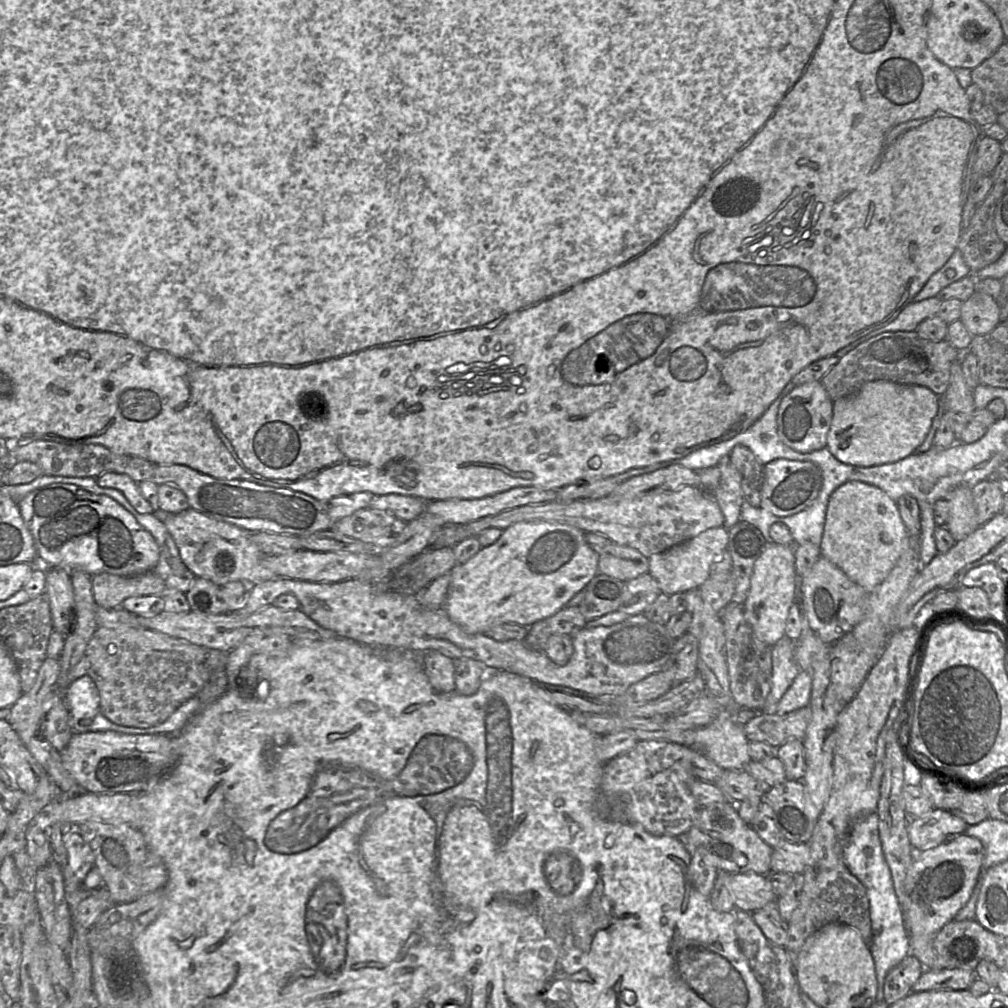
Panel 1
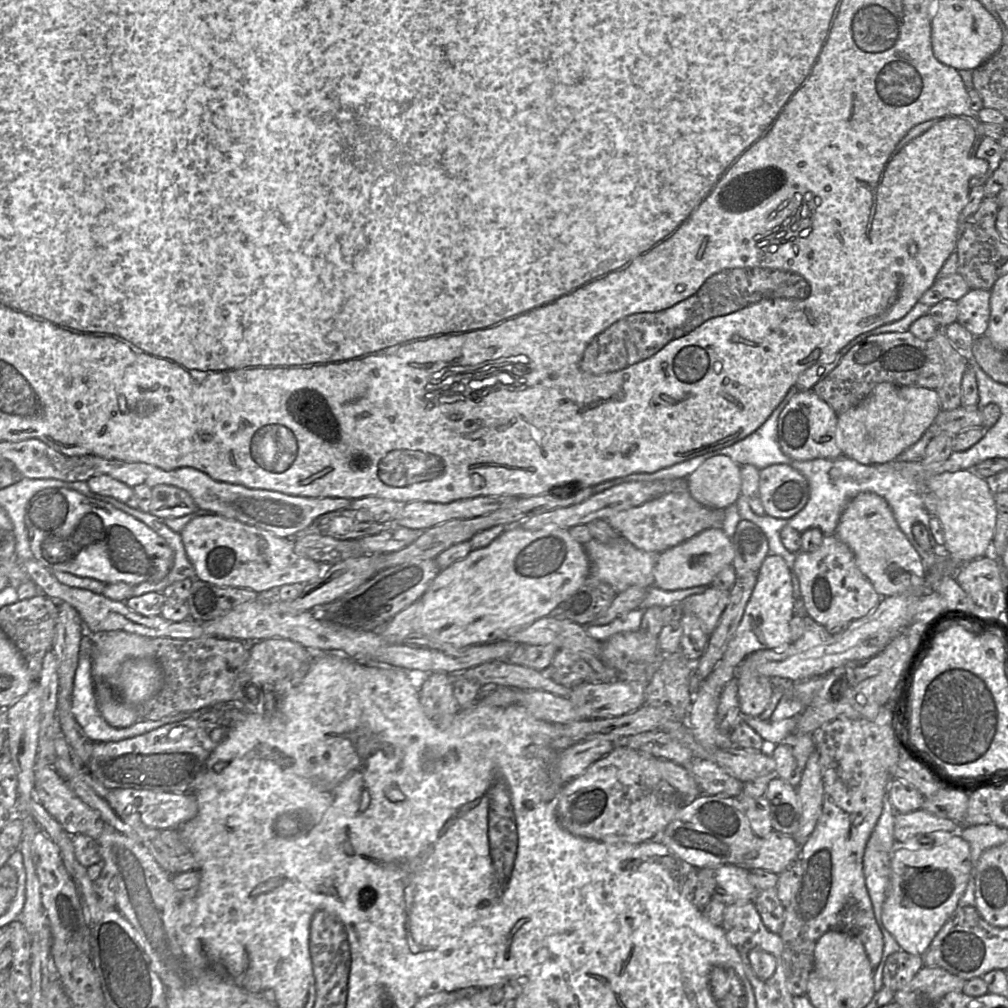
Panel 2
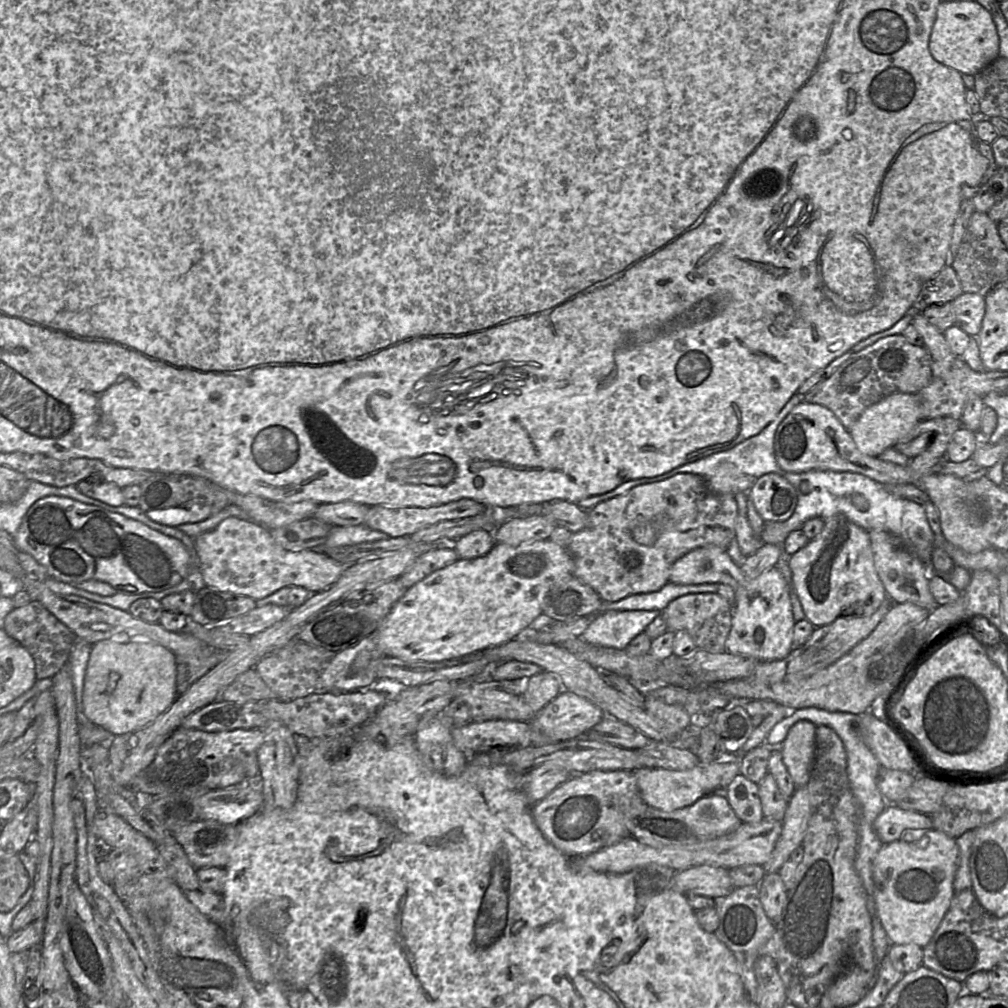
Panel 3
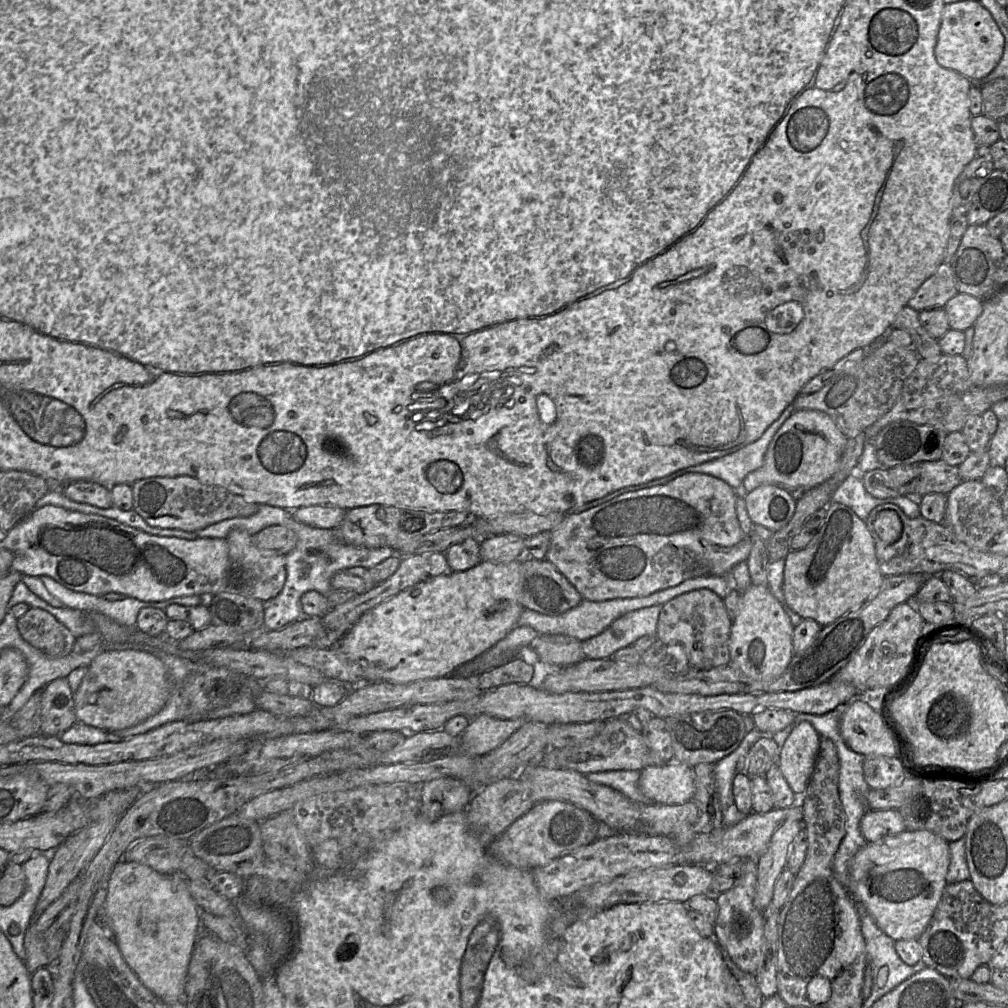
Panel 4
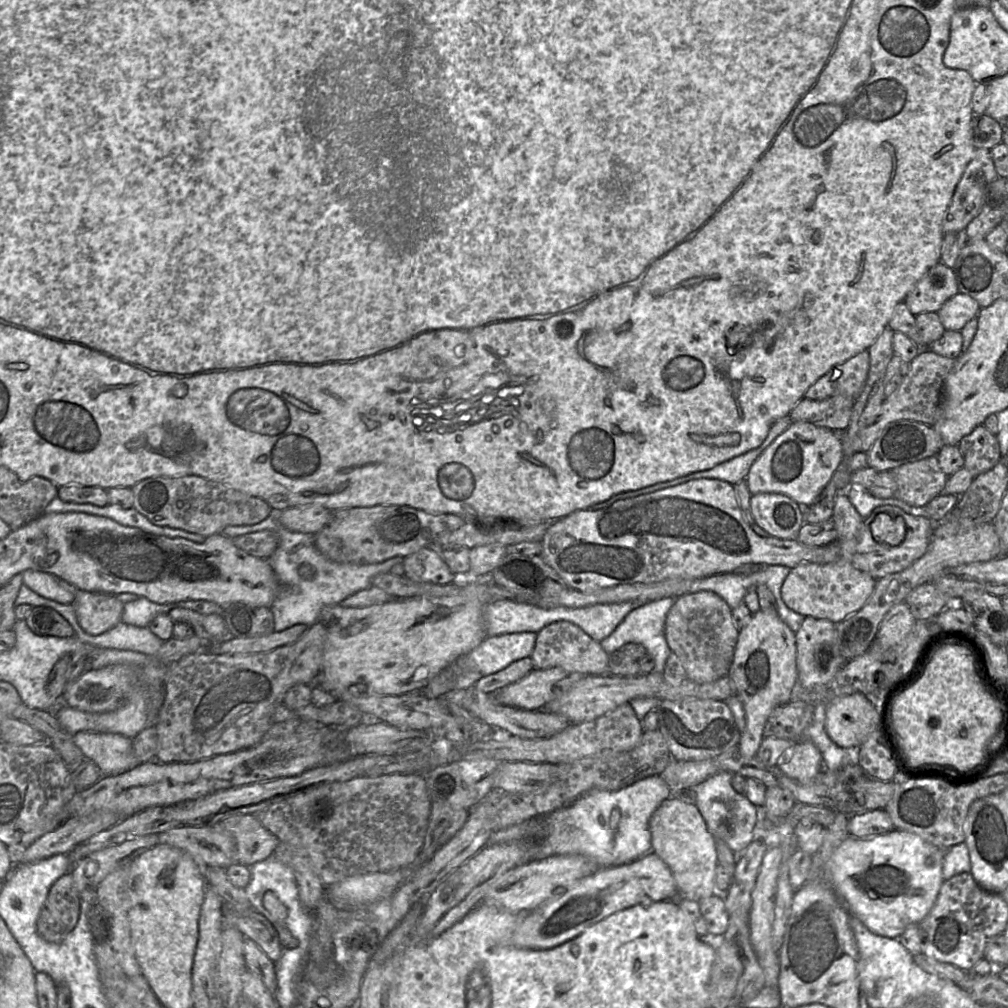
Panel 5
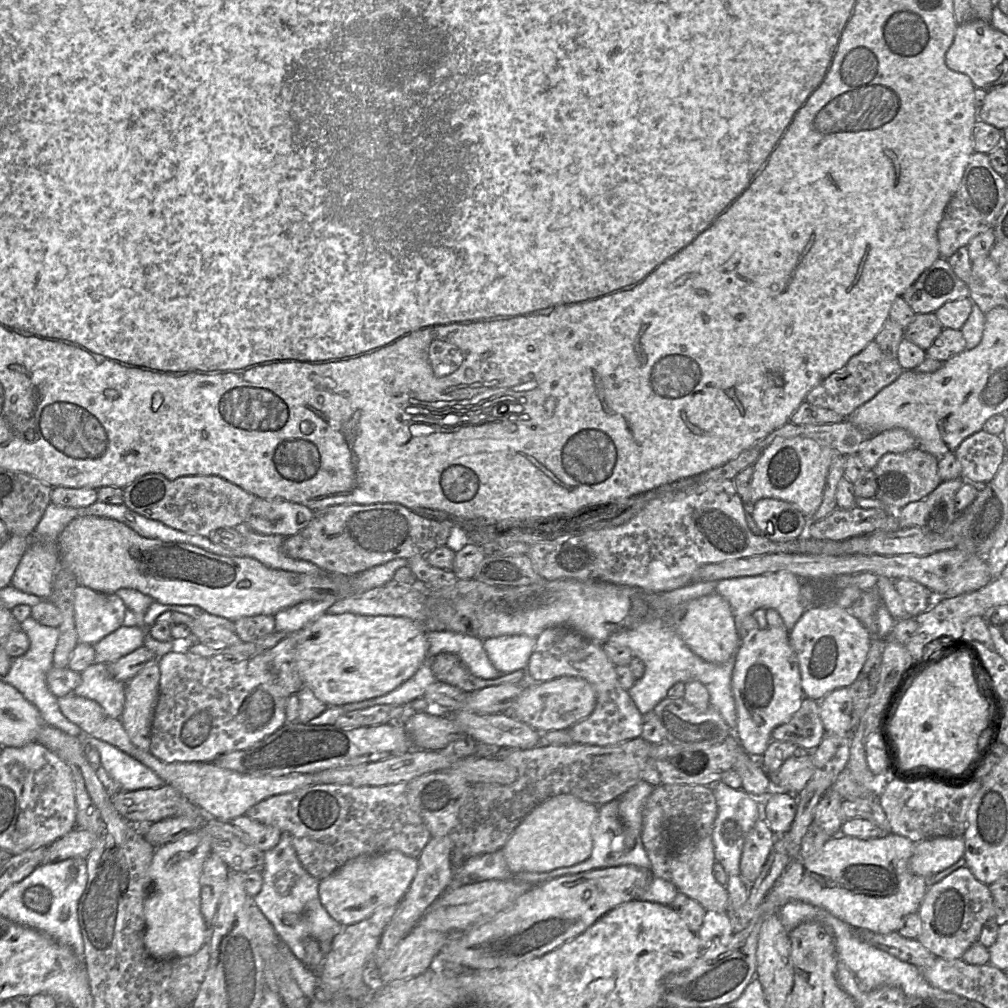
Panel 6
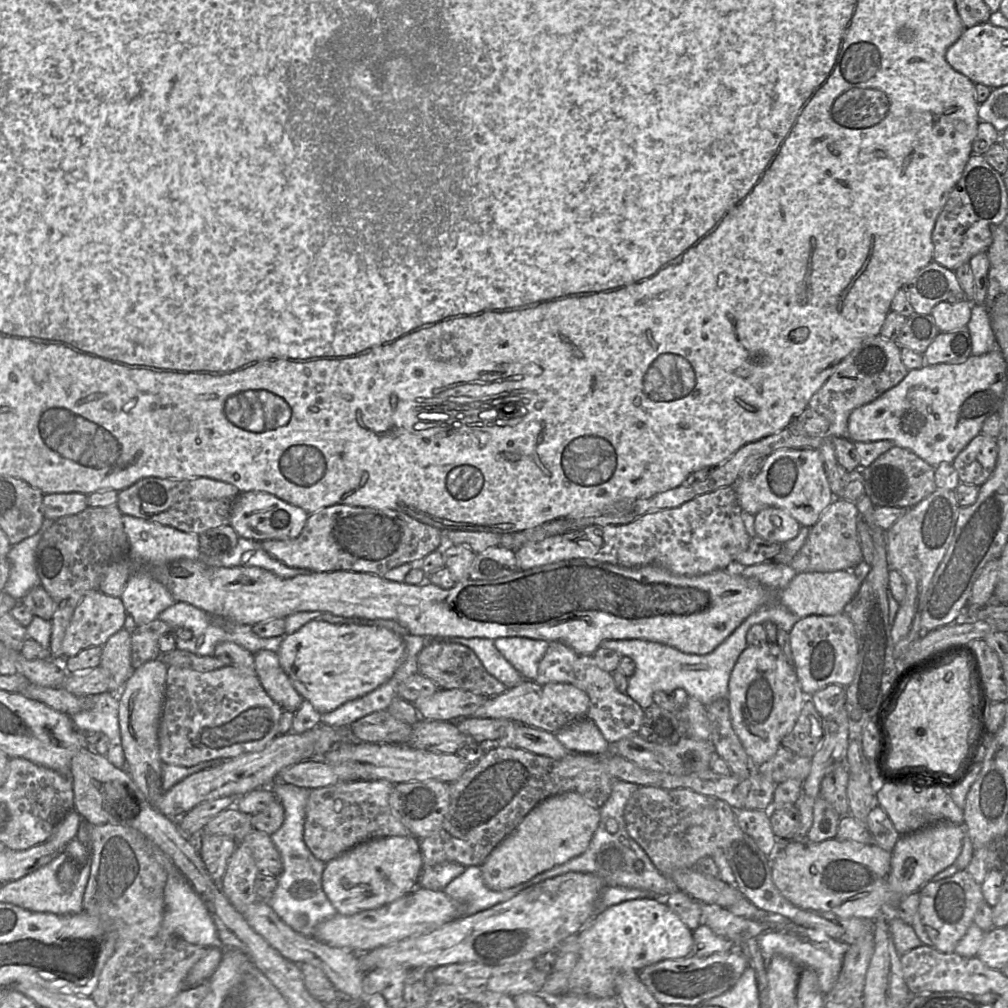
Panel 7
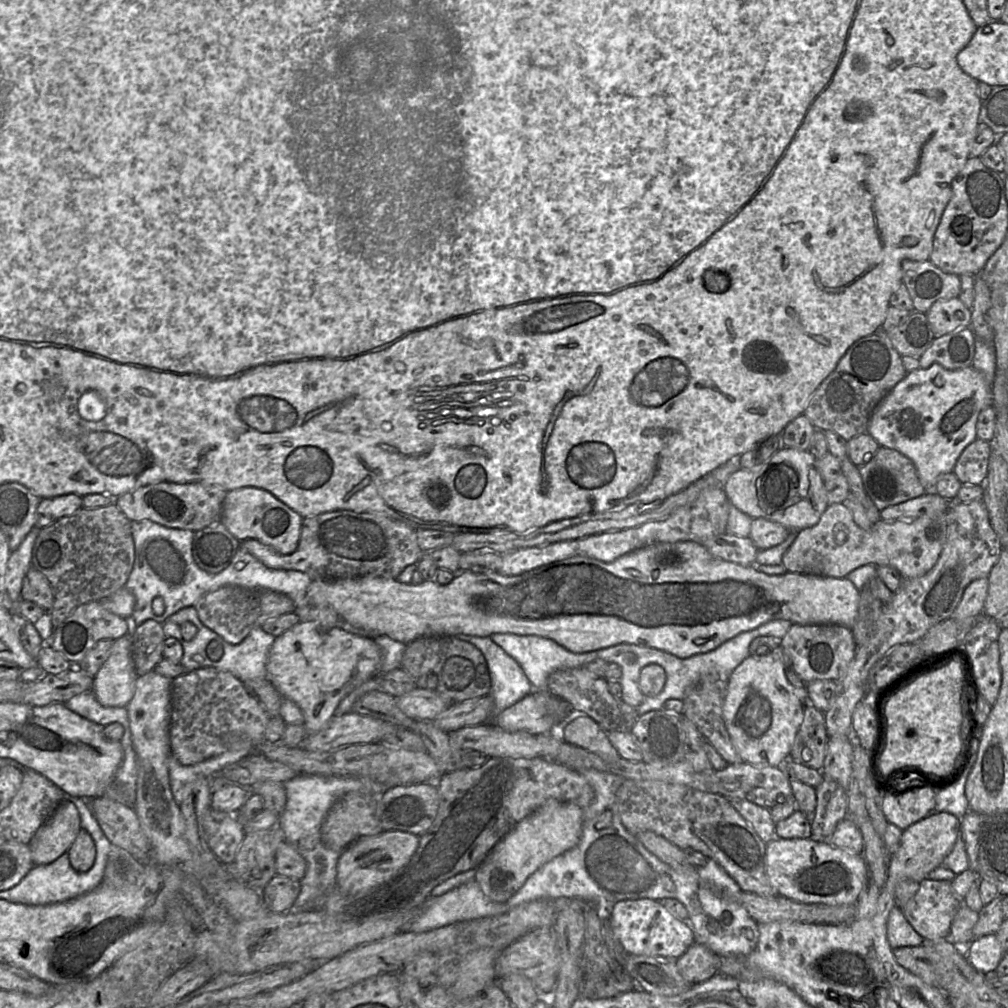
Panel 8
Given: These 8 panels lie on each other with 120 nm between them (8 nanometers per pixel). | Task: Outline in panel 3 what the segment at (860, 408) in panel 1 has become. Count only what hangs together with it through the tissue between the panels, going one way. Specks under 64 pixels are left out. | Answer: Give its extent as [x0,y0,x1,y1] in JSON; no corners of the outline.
[849,393,922,457]

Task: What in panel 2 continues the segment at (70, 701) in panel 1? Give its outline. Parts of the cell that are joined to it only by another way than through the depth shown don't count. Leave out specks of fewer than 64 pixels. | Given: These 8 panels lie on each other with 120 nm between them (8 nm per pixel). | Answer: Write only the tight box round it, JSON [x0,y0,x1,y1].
[71,633,164,742]

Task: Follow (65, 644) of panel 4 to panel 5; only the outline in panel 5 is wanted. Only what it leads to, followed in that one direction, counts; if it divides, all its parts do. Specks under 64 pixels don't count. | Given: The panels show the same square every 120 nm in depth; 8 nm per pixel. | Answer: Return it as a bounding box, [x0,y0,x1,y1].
[24,607,74,638]

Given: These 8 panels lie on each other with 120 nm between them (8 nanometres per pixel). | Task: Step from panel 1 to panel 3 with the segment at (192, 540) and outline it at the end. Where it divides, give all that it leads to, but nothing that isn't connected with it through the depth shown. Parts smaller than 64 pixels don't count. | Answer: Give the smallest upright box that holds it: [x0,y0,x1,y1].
[194,517,346,600]

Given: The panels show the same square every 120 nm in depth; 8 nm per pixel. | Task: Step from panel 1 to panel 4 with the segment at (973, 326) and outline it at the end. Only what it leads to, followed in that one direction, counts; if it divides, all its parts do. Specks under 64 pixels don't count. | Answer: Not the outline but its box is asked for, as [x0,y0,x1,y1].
[945,292,984,332]

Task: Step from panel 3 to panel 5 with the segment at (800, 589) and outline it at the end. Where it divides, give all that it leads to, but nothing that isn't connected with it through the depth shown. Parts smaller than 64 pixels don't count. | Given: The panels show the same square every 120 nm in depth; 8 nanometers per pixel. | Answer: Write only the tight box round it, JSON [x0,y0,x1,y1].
[781,491,875,623]

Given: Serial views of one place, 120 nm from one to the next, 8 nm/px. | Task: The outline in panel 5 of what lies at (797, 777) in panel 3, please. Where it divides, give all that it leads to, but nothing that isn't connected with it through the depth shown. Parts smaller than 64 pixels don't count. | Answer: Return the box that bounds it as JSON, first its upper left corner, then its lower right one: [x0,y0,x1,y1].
[778,741,824,785]

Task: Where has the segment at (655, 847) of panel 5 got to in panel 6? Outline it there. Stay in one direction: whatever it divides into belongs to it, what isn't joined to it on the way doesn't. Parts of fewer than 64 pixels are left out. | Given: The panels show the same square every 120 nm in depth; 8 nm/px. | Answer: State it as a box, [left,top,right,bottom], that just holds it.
[670,836,728,911]

